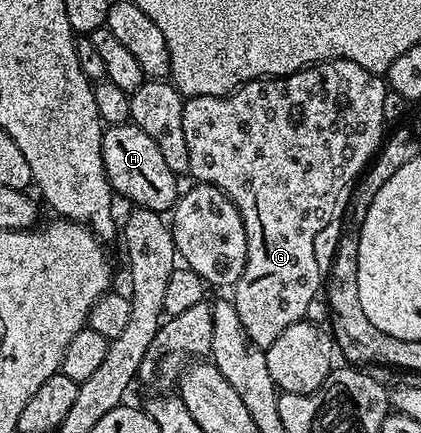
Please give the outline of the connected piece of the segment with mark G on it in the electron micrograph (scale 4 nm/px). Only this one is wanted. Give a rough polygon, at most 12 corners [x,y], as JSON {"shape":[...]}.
{"shape":[[319,61],[188,97],[189,176],[240,211],[263,350],[383,140],[379,74]]}

